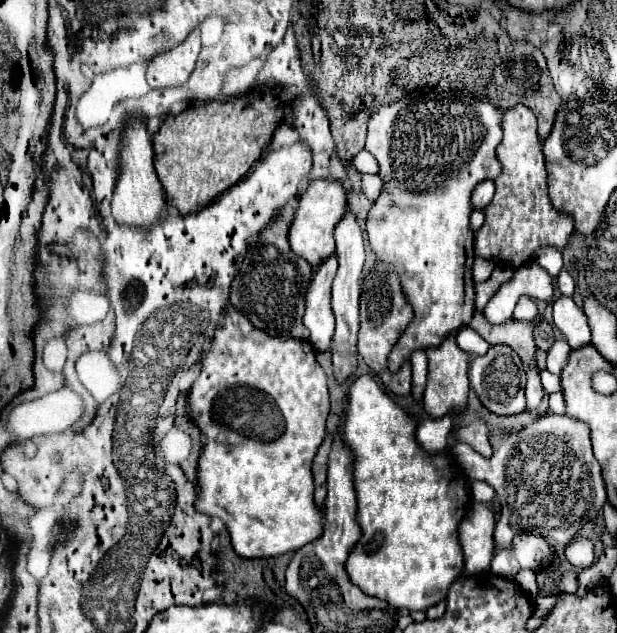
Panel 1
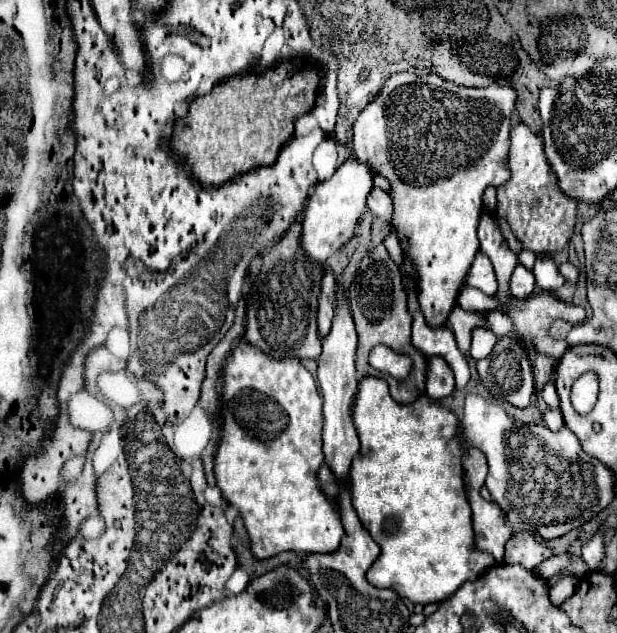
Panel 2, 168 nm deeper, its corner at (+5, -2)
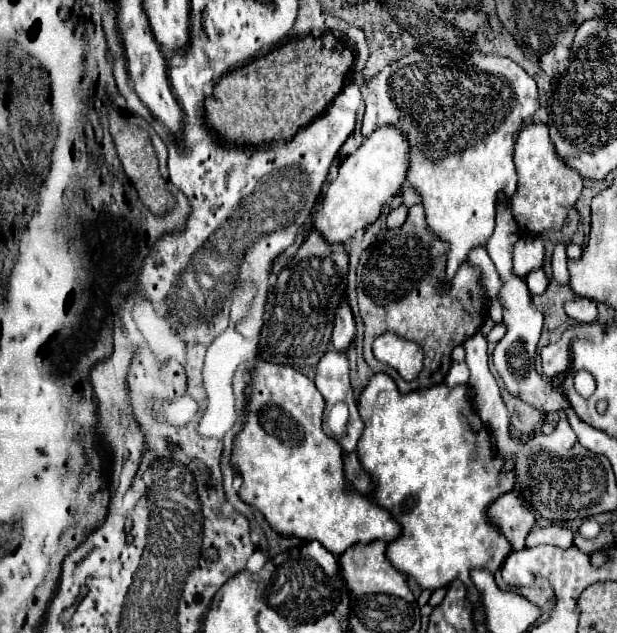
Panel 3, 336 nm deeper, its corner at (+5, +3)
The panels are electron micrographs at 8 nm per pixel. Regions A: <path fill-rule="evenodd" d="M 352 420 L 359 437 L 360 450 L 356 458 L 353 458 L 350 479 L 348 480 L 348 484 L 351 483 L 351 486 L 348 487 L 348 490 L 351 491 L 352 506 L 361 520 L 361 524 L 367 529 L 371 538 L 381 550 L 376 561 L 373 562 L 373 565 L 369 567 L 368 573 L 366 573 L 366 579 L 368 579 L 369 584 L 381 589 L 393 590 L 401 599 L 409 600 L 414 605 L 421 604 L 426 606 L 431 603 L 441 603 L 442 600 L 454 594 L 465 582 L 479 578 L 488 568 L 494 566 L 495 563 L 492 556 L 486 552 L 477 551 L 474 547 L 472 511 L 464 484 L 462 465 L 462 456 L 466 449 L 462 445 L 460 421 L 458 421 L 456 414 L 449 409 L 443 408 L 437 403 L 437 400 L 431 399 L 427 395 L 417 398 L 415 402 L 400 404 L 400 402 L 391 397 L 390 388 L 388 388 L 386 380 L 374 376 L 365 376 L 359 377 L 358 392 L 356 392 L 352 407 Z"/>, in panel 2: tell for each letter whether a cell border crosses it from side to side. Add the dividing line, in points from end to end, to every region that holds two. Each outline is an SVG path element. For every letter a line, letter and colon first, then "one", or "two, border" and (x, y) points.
A: one

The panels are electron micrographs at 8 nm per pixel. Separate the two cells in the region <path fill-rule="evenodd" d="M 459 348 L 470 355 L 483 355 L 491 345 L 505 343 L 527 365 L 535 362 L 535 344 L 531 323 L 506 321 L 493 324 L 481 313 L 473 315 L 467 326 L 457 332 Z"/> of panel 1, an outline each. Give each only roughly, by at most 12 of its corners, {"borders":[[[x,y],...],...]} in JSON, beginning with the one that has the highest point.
{"borders":[[[476,313],[466,327],[491,345],[508,344],[523,363],[535,362],[531,323],[495,325]],[[466,326],[457,332],[459,348],[483,355],[491,344],[478,331]]]}

